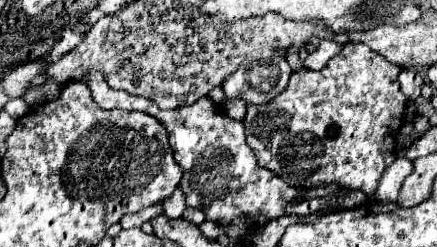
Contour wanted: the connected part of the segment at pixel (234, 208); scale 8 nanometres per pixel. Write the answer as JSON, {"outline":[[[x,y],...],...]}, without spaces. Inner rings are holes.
{"outline":[[[87,72],[81,82],[87,84],[97,106],[145,112],[165,126],[175,162],[183,168],[183,180],[179,186],[187,196],[187,206],[203,210],[205,220],[211,220],[219,226],[229,226],[231,220],[243,216],[245,212],[249,212],[249,218],[263,214],[267,220],[275,220],[283,216],[287,206],[299,202],[303,186],[291,186],[271,170],[261,168],[255,160],[253,150],[245,144],[243,122],[231,120],[225,114],[223,106],[213,102],[209,96],[199,98],[199,102],[191,106],[161,110],[145,96],[133,96],[123,90],[113,90],[107,84],[103,72]]]}

